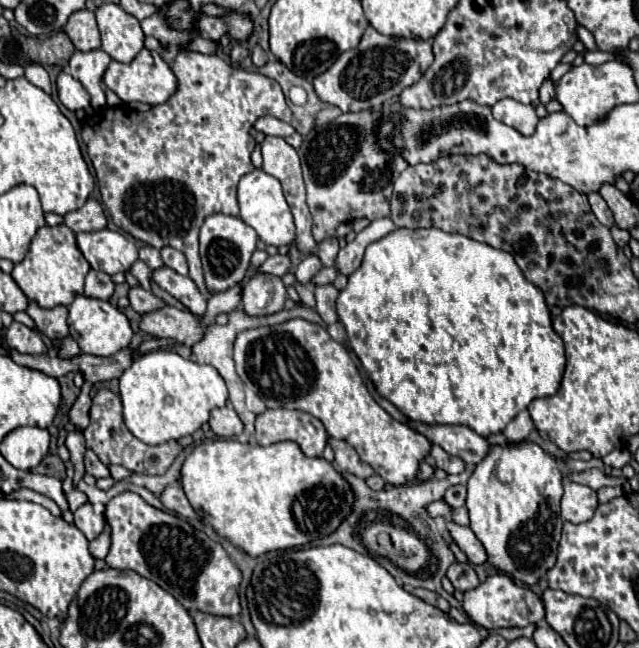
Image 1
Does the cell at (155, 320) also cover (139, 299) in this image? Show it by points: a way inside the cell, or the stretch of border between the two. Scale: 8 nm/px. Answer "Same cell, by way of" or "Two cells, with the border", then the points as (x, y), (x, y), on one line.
Two cells, with the border (141, 314), (150, 313), (150, 311), (157, 311), (158, 309), (165, 307), (167, 304)

